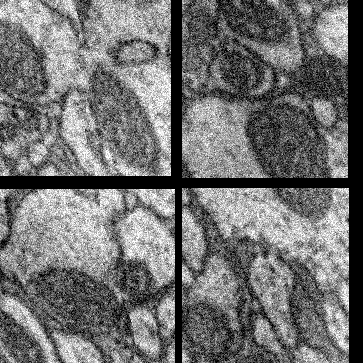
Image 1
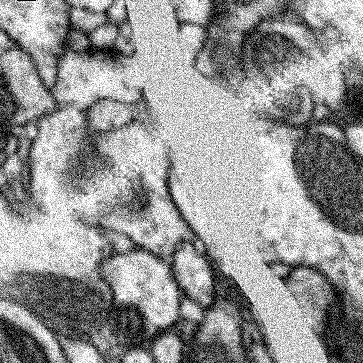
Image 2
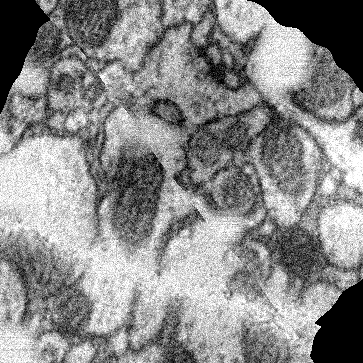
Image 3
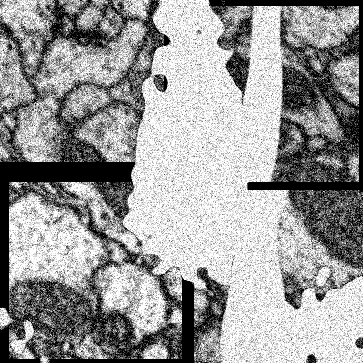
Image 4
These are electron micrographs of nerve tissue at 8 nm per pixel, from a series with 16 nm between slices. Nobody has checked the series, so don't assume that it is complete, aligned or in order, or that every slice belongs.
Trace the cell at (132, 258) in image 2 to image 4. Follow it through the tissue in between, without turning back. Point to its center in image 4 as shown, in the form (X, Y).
(133, 312)

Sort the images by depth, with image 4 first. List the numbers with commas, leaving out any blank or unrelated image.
4, 2, 1, 3

